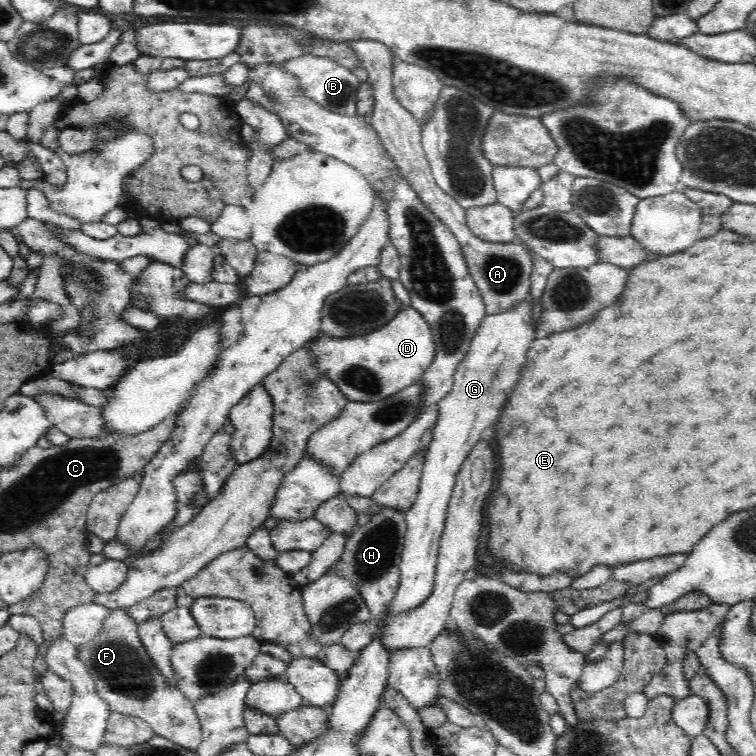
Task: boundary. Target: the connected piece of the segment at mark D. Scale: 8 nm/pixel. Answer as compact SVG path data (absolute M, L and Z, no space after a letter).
M403 306L386 326L372 335L356 339L334 339L321 335L308 344L318 355L318 365L342 389L350 401L378 402L416 384L436 358L433 333L417 310Z

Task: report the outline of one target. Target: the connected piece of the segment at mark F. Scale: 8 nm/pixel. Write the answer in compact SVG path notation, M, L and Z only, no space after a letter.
M109 609L97 635L91 641L75 646L76 658L87 669L96 684L96 693L111 712L138 716L150 724L156 735L187 750L197 751L202 743L202 728L195 704L178 692L173 680L162 675L140 639L138 626L126 609Z

